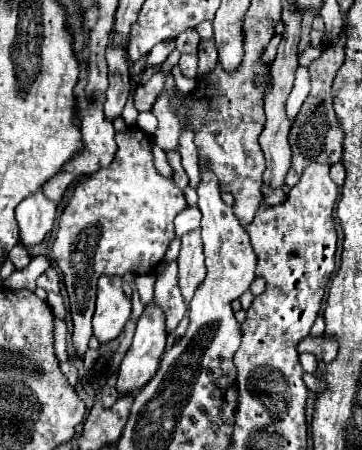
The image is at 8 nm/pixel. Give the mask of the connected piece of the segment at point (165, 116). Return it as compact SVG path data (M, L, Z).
M161 93L161 97L157 99L157 103L153 105L153 115L159 121L157 131L153 133L153 143L159 145L163 151L169 149L179 149L179 131L181 131L181 123L177 119L177 115L171 111L169 107L169 99L167 93Z

